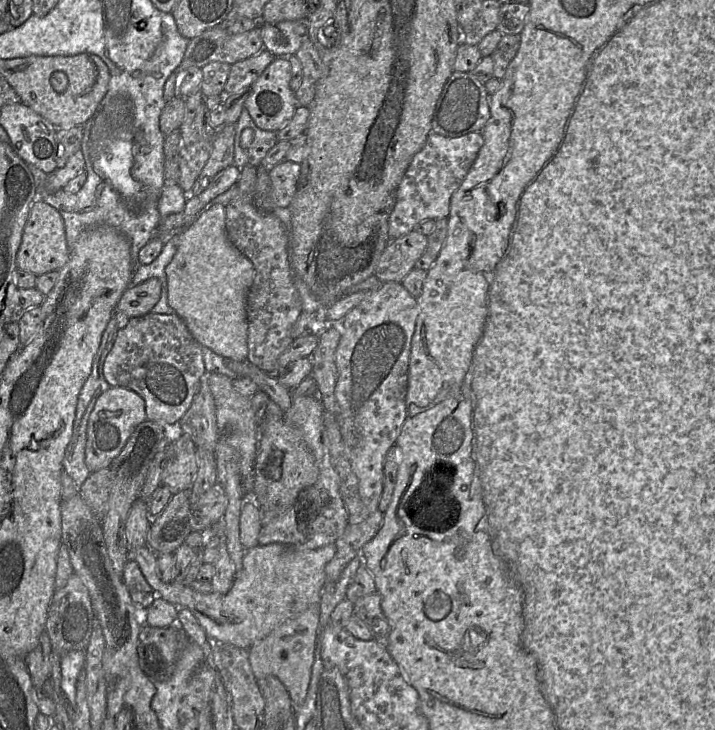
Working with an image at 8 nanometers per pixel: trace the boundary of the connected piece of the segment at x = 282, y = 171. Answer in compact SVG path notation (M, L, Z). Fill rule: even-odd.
M287 160L277 164L269 171L271 179L270 199L277 206L290 206L297 191L301 164Z

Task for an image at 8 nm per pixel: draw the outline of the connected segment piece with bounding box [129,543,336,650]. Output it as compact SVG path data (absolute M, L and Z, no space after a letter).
M279 543L259 545L245 551L243 568L226 594L200 593L184 582L165 583L159 577L156 553L148 546L129 552L158 597L189 609L206 634L219 644L250 649L275 628L292 619L315 603L320 604L326 584L325 567L334 557L335 543L318 549L301 549Z

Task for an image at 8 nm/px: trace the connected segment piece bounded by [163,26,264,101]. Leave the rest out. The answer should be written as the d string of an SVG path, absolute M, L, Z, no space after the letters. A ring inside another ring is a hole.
M214 26L205 30L199 36L191 39L184 53L184 57L180 65L171 73L164 85L164 99L170 101L178 95L176 78L179 73L191 67L202 68L205 65L219 61L234 64L238 61L249 58L258 54L264 49L263 41L261 38L261 30L259 26L250 31L238 34L228 33L226 27Z

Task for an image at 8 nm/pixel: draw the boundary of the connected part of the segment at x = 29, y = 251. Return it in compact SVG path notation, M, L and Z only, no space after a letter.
M37 198L31 205L23 229L22 241L17 252L17 267L36 276L59 270L68 262L69 251L63 217L52 205Z

